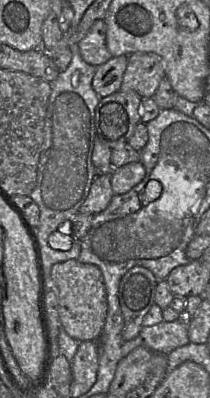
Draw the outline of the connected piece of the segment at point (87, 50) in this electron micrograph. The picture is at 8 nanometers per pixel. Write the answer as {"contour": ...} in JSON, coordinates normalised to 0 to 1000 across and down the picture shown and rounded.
{"contour":[[[471,48],[376,106],[390,143],[429,163],[467,168],[533,146],[505,113],[505,90],[510,58],[500,48]]]}

